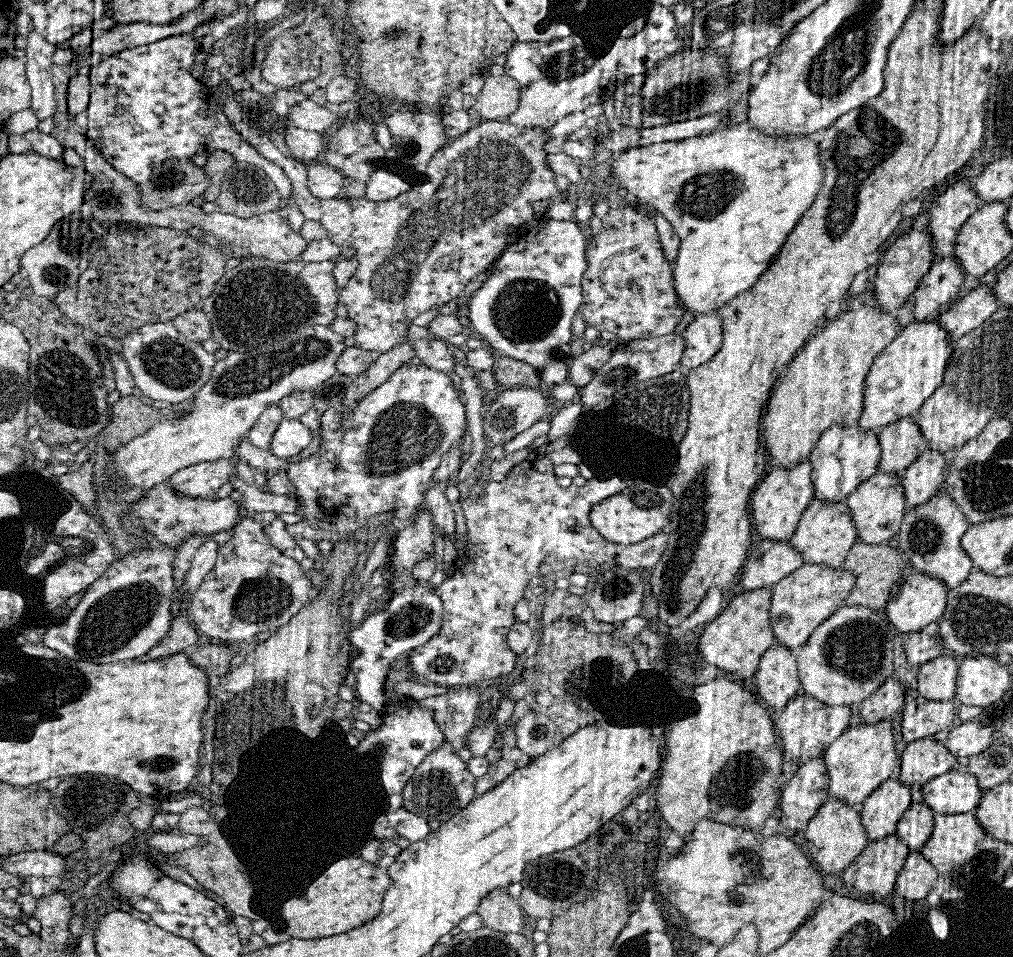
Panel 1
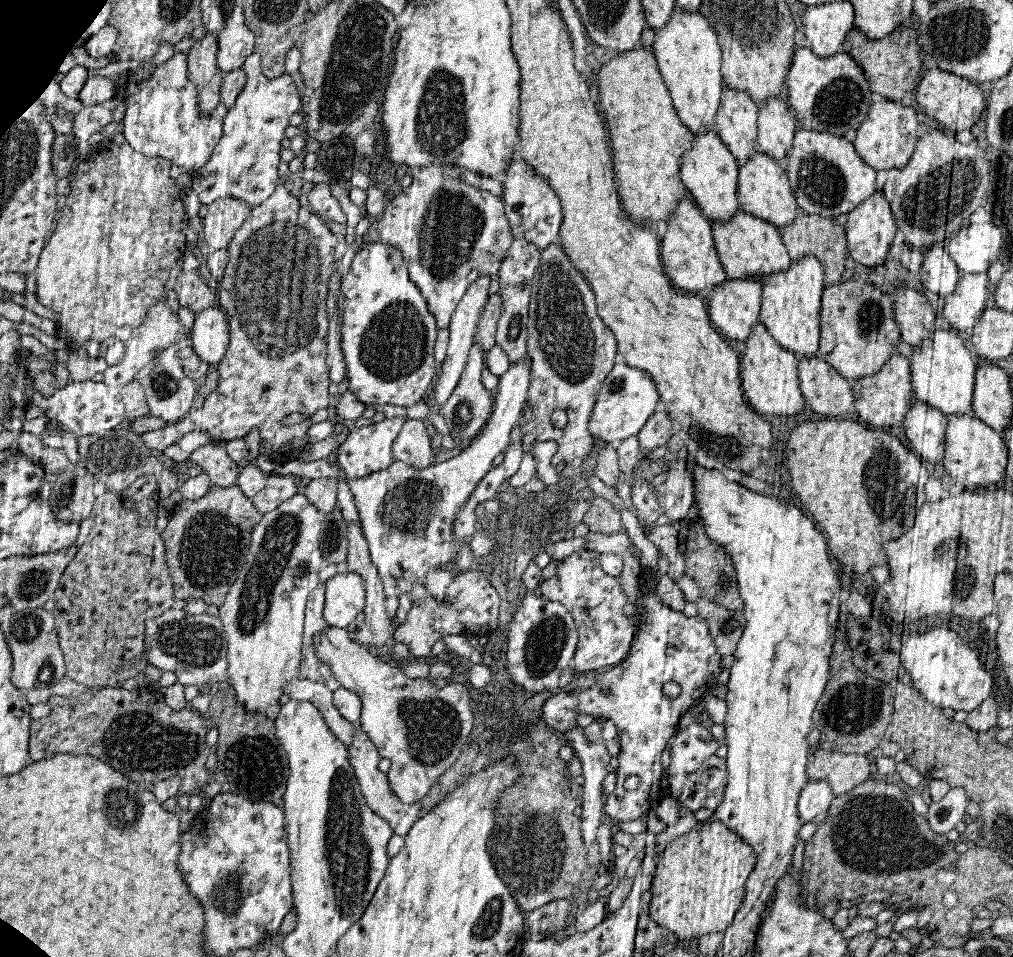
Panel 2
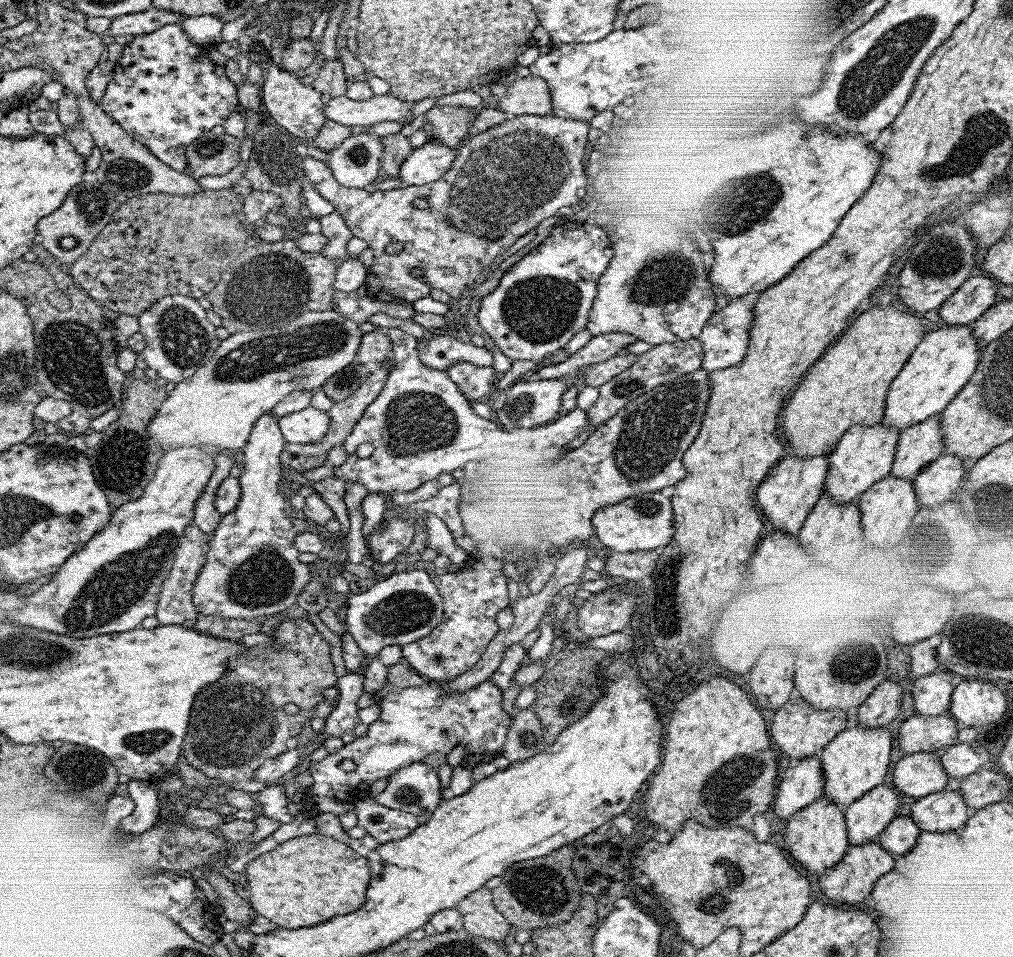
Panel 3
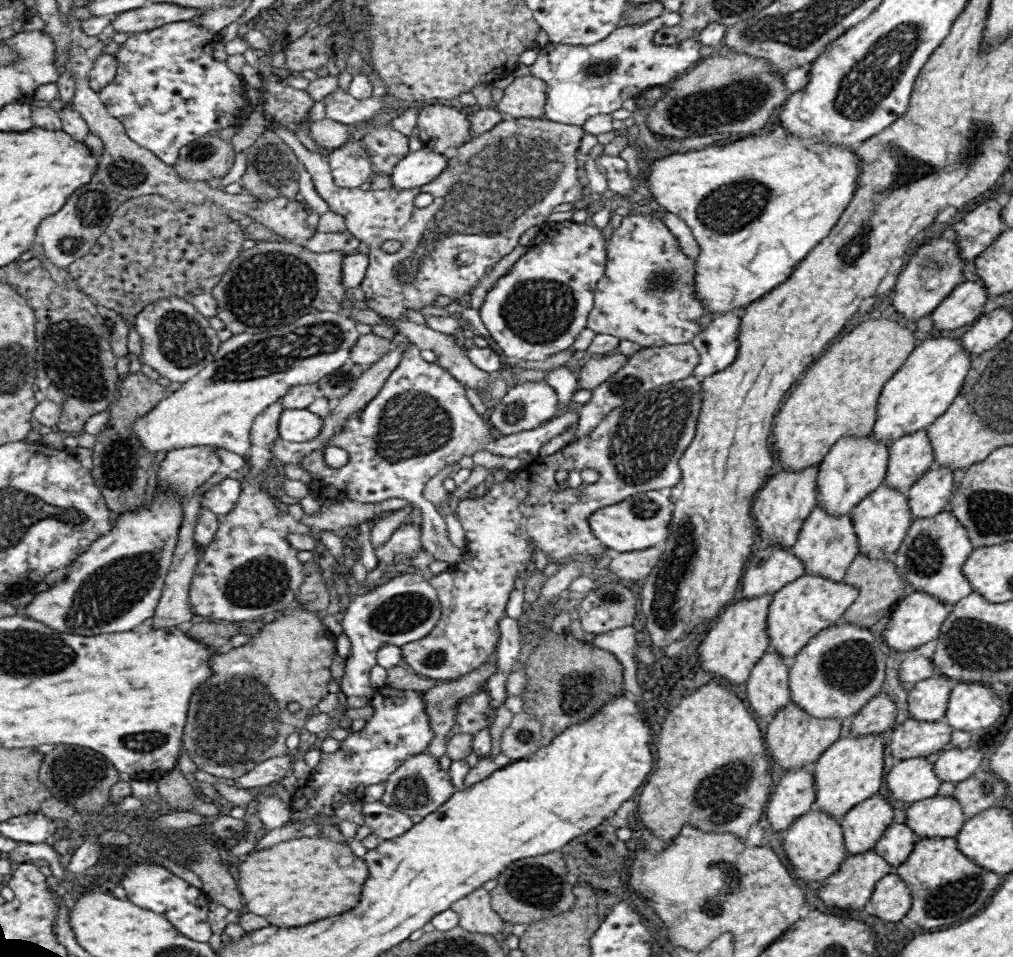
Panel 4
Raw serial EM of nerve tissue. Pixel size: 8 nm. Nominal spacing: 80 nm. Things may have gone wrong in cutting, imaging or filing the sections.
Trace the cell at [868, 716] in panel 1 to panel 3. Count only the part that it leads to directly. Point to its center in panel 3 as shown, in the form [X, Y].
[883, 705]

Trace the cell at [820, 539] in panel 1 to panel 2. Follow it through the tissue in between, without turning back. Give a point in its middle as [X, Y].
[748, 247]

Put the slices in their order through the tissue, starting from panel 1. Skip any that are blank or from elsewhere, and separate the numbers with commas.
1, 4, 3, 2

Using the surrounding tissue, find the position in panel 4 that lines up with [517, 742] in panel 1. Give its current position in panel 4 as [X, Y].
[500, 742]

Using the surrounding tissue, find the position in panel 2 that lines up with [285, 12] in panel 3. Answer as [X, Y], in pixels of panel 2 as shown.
[4, 359]

